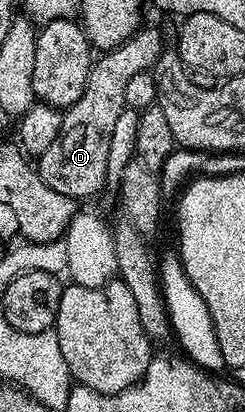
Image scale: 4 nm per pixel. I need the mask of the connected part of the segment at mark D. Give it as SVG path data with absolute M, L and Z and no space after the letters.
M141 26L121 44L102 51L94 59L87 74L87 86L79 98L63 112L63 126L55 142L39 157L39 171L43 182L59 194L74 198L93 196L101 187L106 187L109 171L107 158L111 150L111 134L115 122L126 115L125 95L131 77L147 72L156 64L167 44L157 28Z

